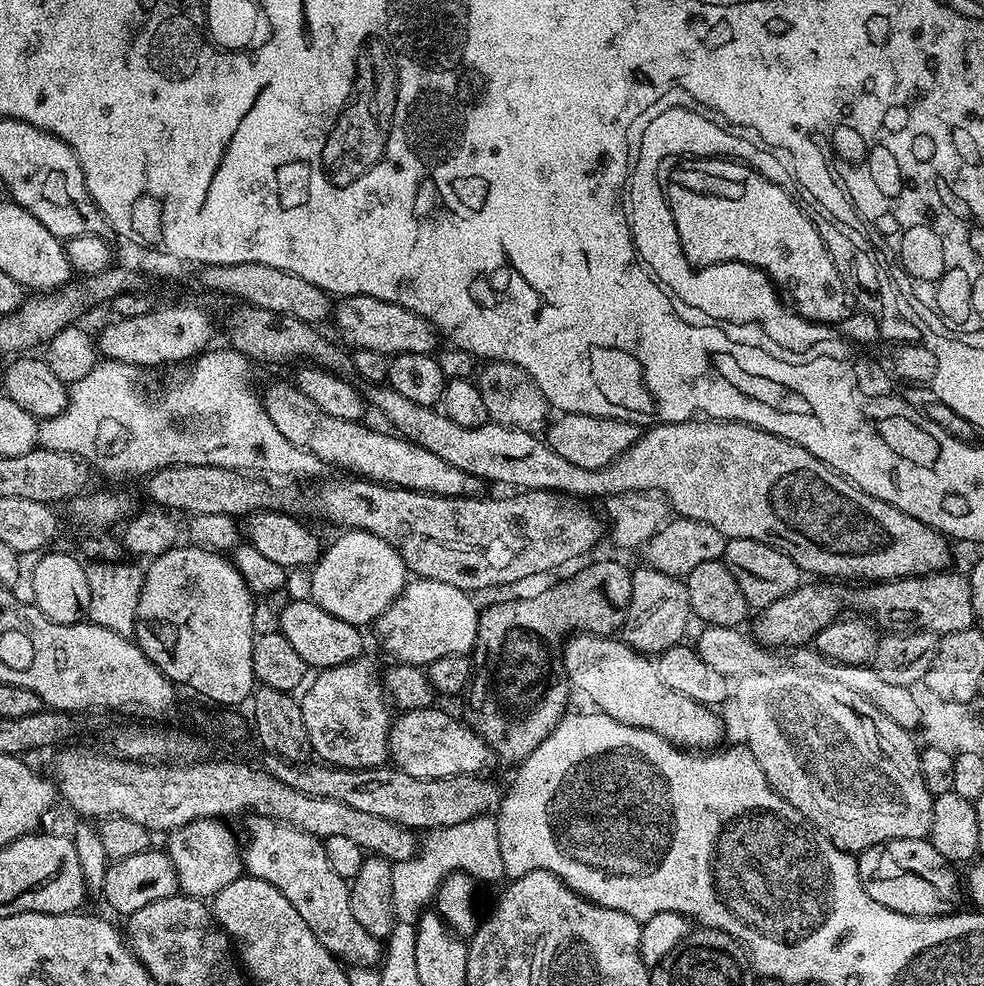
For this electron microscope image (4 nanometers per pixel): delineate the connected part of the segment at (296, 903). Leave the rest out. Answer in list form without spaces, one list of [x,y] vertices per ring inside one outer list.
[[[252,814],[247,817],[248,820],[248,841],[243,841],[242,844],[242,859],[247,872],[247,875],[254,877],[254,879],[262,879],[270,884],[270,886],[276,887],[286,898],[289,899],[290,904],[294,906],[295,910],[298,910],[298,914],[302,916],[306,925],[314,932],[315,938],[330,952],[332,956],[343,962],[348,966],[355,966],[358,968],[371,968],[379,965],[382,960],[382,944],[379,939],[370,934],[366,934],[366,930],[362,930],[362,926],[358,926],[358,918],[354,918],[354,910],[352,909],[352,893],[350,891],[349,881],[338,878],[338,874],[334,874],[334,870],[330,866],[330,858],[326,858],[326,850],[324,849],[324,841],[317,838],[317,836],[311,836],[306,834],[302,830],[298,830],[294,826],[284,824],[281,820],[271,820],[269,816],[259,816]]]

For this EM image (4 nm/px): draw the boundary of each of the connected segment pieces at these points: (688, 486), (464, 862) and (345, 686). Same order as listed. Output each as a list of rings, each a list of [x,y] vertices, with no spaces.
[[[384,384],[371,385],[367,389],[366,400],[397,428],[393,429],[403,439],[430,450],[430,454],[438,454],[438,458],[450,462],[450,466],[458,466],[458,470],[466,470],[466,474],[485,482],[493,480],[496,484],[509,484],[512,490],[554,492],[569,498],[607,498],[627,492],[659,494],[670,508],[672,503],[676,511],[673,513],[677,517],[706,522],[706,526],[714,526],[714,530],[718,530],[728,540],[750,538],[754,542],[769,544],[791,558],[800,567],[801,573],[813,572],[816,578],[839,578],[844,582],[883,582],[903,580],[905,576],[929,576],[931,572],[942,572],[953,567],[953,545],[949,537],[918,522],[918,518],[910,518],[910,514],[866,494],[845,476],[839,476],[833,468],[827,468],[821,460],[814,458],[810,450],[755,428],[752,424],[707,418],[658,424],[641,431],[634,446],[630,446],[630,450],[623,452],[614,462],[598,470],[586,470],[582,466],[574,466],[574,462],[566,462],[562,454],[555,452],[535,432],[514,430],[491,422],[473,428],[458,426],[458,422],[450,422],[443,411],[435,407],[418,406],[418,402],[410,402],[410,398]]]
[[[479,816],[458,826],[431,829],[432,848],[417,851],[409,860],[393,863],[392,885],[397,905],[412,903],[424,910],[435,901],[441,882],[451,872],[466,872],[477,881],[505,879],[502,846],[498,846],[498,826],[492,816]]]
[[[361,658],[323,669],[317,676],[320,677],[312,685],[309,683],[303,689],[304,696],[299,697],[302,722],[306,722],[313,753],[335,768],[381,767],[389,759],[388,735],[394,719],[393,709],[385,699],[381,669],[376,669],[374,661]]]

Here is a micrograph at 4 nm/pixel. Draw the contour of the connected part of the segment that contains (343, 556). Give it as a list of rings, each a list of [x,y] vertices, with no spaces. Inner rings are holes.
[[[357,528],[344,530],[332,545],[321,551],[320,559],[311,569],[311,599],[326,614],[334,614],[334,618],[342,618],[342,622],[350,622],[357,626],[375,625],[376,619],[397,600],[400,592],[410,579],[408,567],[404,560],[382,538]]]

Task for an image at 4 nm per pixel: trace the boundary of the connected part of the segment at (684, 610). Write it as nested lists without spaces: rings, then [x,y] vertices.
[[[647,566],[632,573],[632,597],[628,617],[622,629],[622,639],[636,652],[659,654],[681,643],[688,632],[688,620],[693,619],[687,583],[681,577],[662,574]]]

